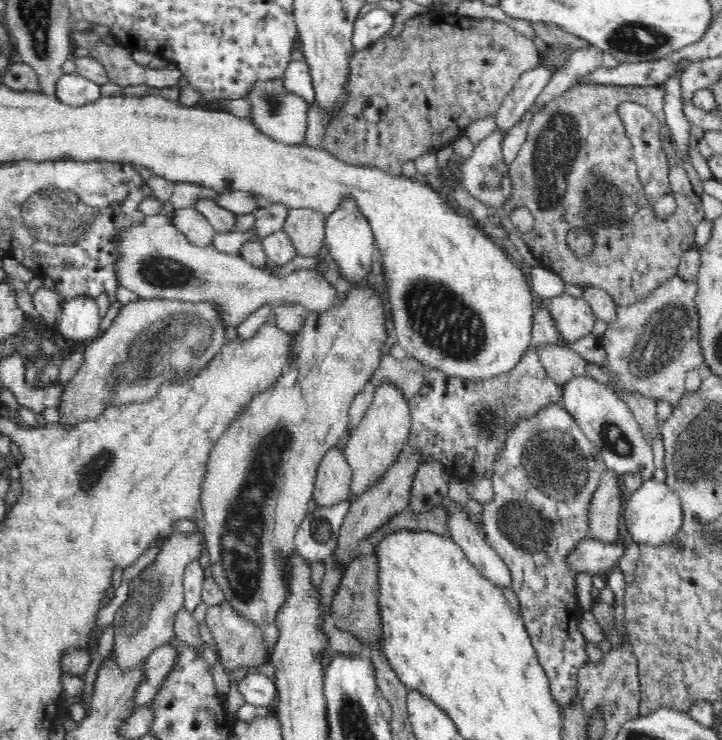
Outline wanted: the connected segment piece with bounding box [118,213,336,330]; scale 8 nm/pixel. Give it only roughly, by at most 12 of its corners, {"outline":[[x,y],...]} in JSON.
{"outline":[[164,213],[127,229],[122,287],[209,304],[223,330],[282,299],[314,313],[336,290],[195,246]]}

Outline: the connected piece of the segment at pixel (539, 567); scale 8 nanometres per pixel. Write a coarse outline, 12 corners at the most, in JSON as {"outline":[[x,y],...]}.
{"outline":[[560,405],[494,465],[490,545],[553,694],[588,658],[576,574],[605,464]]}

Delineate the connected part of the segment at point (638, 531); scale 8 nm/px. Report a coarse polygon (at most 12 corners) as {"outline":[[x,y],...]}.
{"outline":[[641,482],[621,516],[638,544],[670,542],[682,522],[665,482]]}

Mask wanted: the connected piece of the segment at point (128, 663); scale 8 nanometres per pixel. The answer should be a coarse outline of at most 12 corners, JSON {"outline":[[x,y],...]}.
{"outline":[[198,536],[168,538],[112,622],[121,674],[174,636]]}

